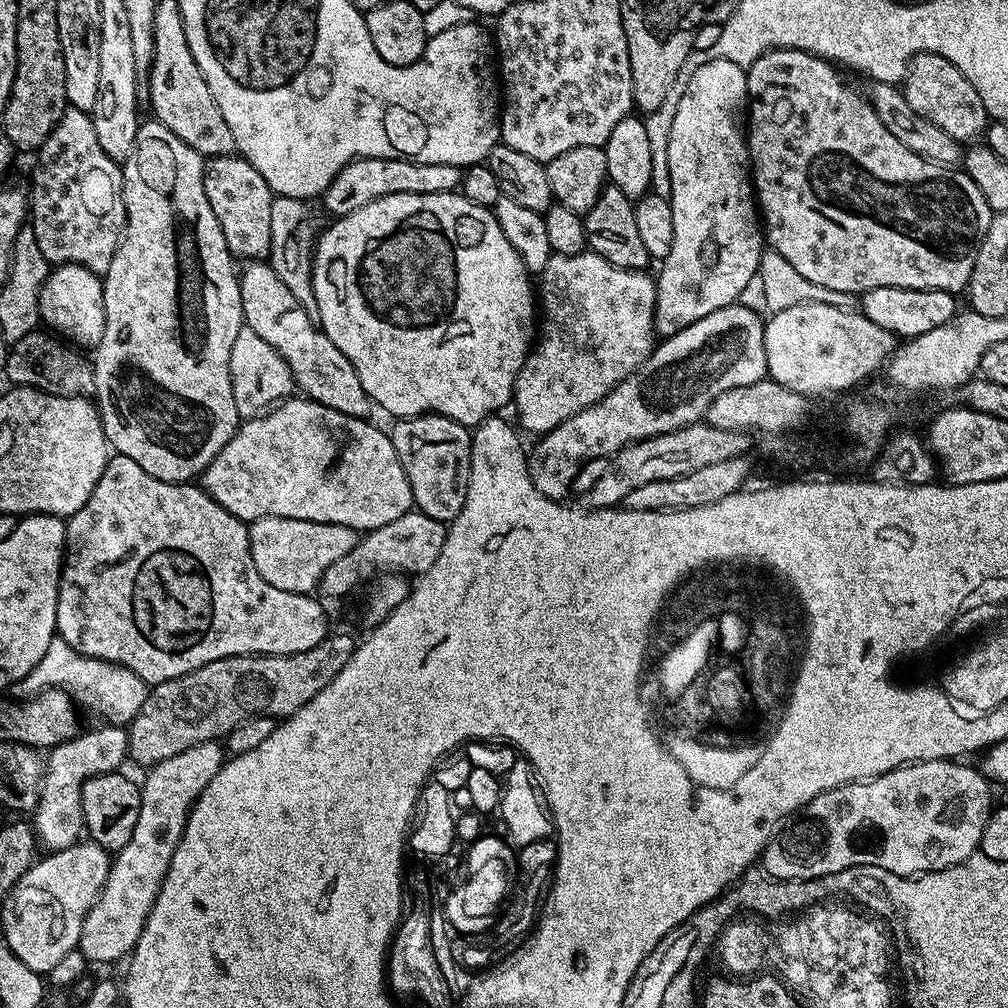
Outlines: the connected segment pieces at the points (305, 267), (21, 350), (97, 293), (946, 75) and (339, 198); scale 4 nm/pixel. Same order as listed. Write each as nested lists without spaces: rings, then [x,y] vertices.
[[[289,196],[273,197],[270,208],[270,250],[267,259],[271,268],[282,279],[298,302],[310,314],[312,321],[319,323],[318,300],[314,296],[312,282],[312,258],[318,239],[316,220],[307,209],[309,203]]]
[[[37,330],[11,341],[6,366],[2,370],[3,375],[8,375],[7,383],[21,388],[37,388],[55,396],[88,396],[96,382],[92,373],[93,361],[89,357],[87,360],[83,351],[43,331]]]
[[[80,264],[53,267],[39,292],[41,321],[51,331],[60,330],[65,339],[84,350],[95,349],[105,333],[104,285],[101,277]]]
[[[923,52],[918,54],[910,63],[904,75],[902,91],[907,102],[910,102],[917,114],[922,114],[934,126],[946,130],[950,138],[961,142],[976,142],[983,137],[985,128],[990,123],[986,106],[982,106],[982,98],[978,98],[978,90],[970,86],[970,78],[954,66],[942,54]]]
[[[362,158],[352,160],[330,182],[324,191],[322,203],[329,217],[339,218],[390,194],[442,194],[461,187],[462,172],[455,164],[435,164],[417,160],[394,158]]]

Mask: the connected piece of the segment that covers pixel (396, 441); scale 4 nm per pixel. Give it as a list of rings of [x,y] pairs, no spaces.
[[[435,414],[405,416],[397,419],[393,424],[396,425],[390,428],[392,445],[398,454],[398,462],[402,462],[402,470],[406,470],[406,478],[410,482],[415,511],[426,514],[435,520],[451,522],[466,506],[466,490],[470,482],[472,432],[450,418]]]

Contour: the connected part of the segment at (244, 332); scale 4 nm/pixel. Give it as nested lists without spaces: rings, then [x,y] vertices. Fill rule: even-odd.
[[[246,326],[238,330],[234,350],[230,350],[230,382],[234,390],[234,406],[238,406],[238,414],[242,418],[261,415],[294,392],[292,371],[290,366],[286,366],[282,354],[278,354],[270,342],[262,342],[262,338]]]

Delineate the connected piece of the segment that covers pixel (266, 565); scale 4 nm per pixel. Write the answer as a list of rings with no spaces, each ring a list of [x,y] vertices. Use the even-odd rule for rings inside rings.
[[[267,516],[248,524],[248,553],[254,558],[254,566],[258,566],[258,574],[262,574],[270,586],[278,586],[278,590],[287,592],[315,593],[322,574],[326,574],[338,558],[350,554],[357,539],[355,528],[298,518]]]

